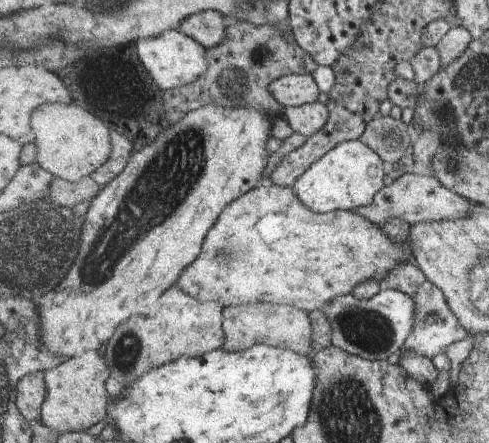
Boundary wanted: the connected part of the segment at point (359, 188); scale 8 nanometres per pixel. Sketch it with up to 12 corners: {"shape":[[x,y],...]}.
{"shape":[[340,143],[293,189],[320,214],[371,205],[389,165]]}

